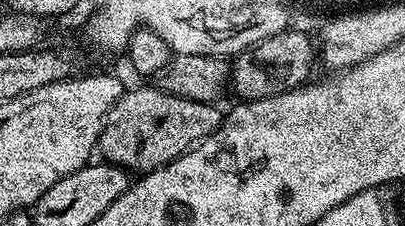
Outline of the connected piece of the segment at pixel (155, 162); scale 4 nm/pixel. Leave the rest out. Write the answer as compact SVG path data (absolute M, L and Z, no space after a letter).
M157 85L138 86L135 90L127 89L112 104L112 108L106 117L106 123L102 125L102 134L98 138L97 149L102 150L101 157L107 162L113 162L115 166L121 166L127 172L149 172L157 166L167 166L172 160L176 160L187 150L191 150L218 126L222 125L223 111L217 110L217 105L208 102L197 102L181 98L175 94L169 94L159 90Z

